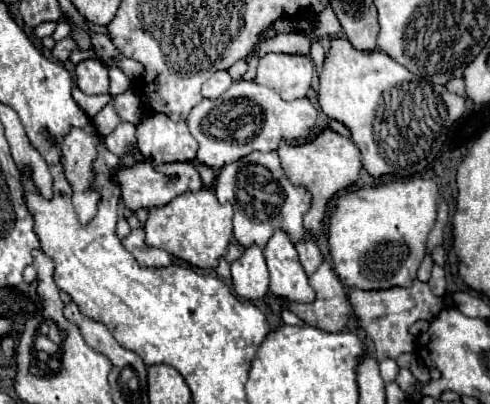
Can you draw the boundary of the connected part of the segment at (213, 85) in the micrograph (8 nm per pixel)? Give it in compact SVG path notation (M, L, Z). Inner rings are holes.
M217 71L211 79L207 79L203 83L203 97L217 99L217 97L221 97L229 89L231 83L233 83L233 79L227 75L227 71Z

